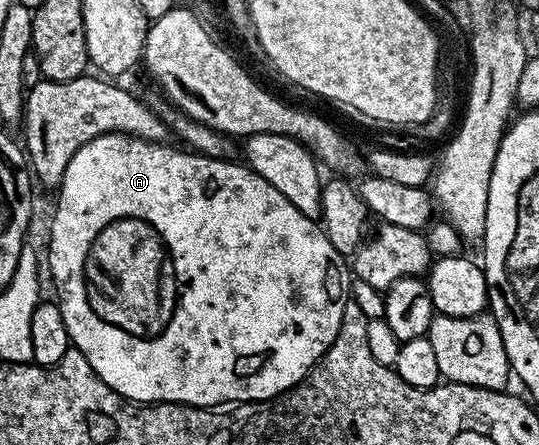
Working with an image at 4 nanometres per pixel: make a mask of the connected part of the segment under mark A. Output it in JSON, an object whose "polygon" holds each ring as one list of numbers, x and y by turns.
{"polygon":[[114,133,87,141,87,145,71,157,56,192,57,208,49,227,49,267,47,263,48,274,49,271,53,274,53,287,57,290,55,302,63,313,69,342,87,357,91,369,95,369,97,376,112,391,142,405,180,403,187,407,217,409,222,405,272,399,296,387,335,341,351,283,346,256,337,252,314,220,299,213,271,181,263,181,263,177,244,162,228,163,225,157,203,155,189,149,176,151,169,146]]}

